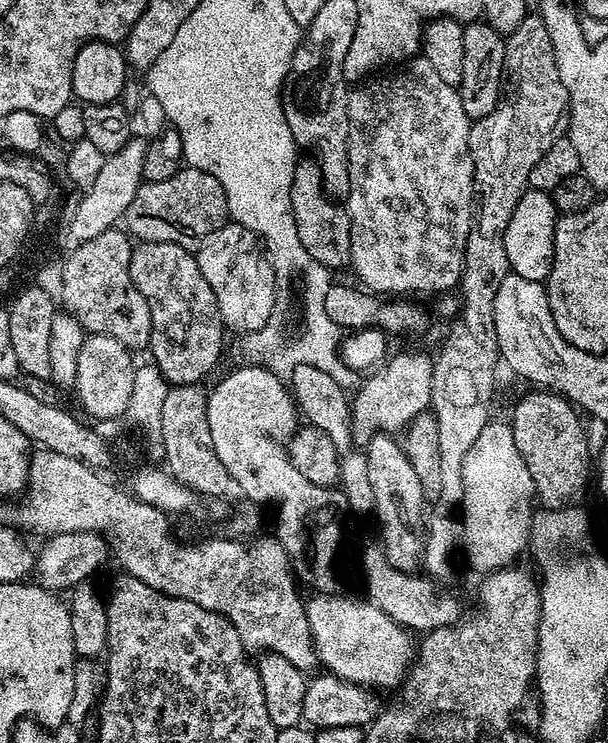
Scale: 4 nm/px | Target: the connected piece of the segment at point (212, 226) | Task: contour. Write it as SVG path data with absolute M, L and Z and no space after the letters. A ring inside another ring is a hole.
M184 166L174 174L174 178L166 178L166 182L141 184L138 194L134 194L134 202L130 202L126 210L123 223L137 241L145 244L170 242L195 250L207 236L212 236L229 220L226 194L218 178L214 178L214 174Z

